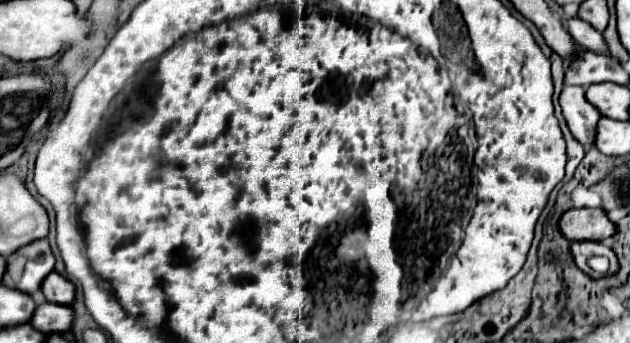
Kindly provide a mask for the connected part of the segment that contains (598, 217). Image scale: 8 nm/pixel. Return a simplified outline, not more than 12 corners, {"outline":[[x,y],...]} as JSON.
{"outline":[[571,208],[559,230],[571,242],[611,238],[603,208]]}

